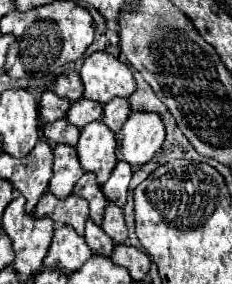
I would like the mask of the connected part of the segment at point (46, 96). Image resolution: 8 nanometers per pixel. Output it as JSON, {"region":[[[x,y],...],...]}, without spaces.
{"region":[[[44,91],[40,99],[40,121],[50,123],[56,119],[62,119],[70,107],[70,101],[66,97],[58,97],[54,91]]]}

